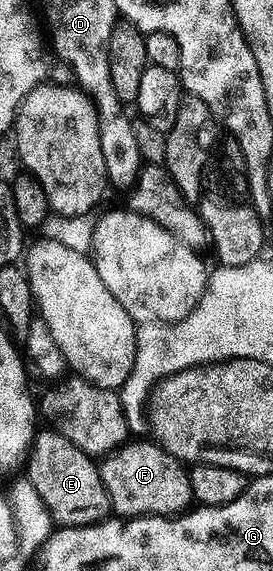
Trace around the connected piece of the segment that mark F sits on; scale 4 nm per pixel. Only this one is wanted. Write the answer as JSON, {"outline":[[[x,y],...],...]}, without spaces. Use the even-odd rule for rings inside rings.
{"outline":[[[127,441],[101,460],[98,473],[110,498],[110,510],[118,517],[175,516],[191,506],[190,477],[182,460],[172,457],[157,442]]]}

